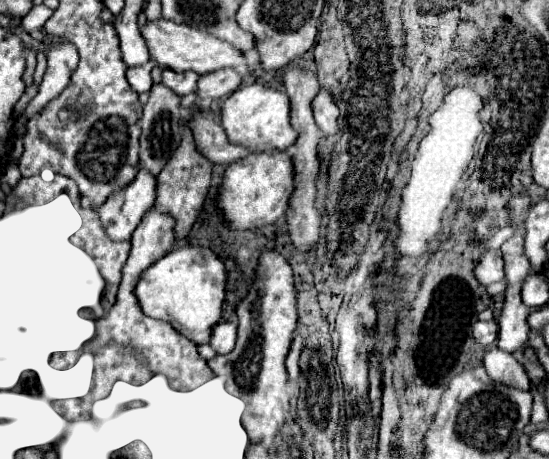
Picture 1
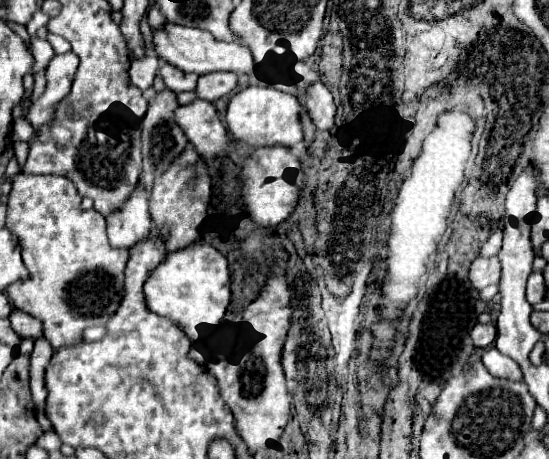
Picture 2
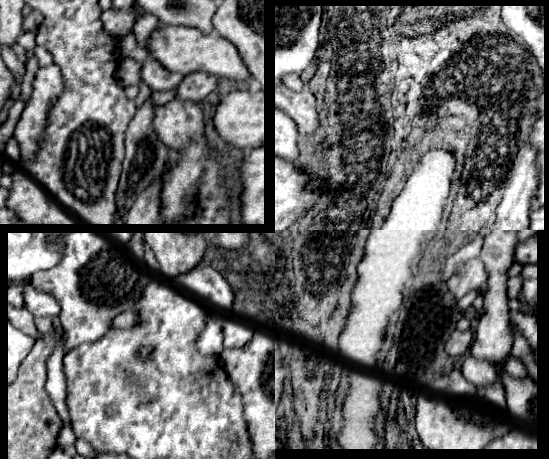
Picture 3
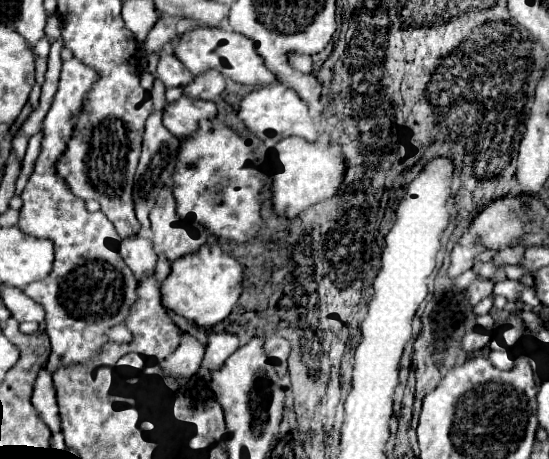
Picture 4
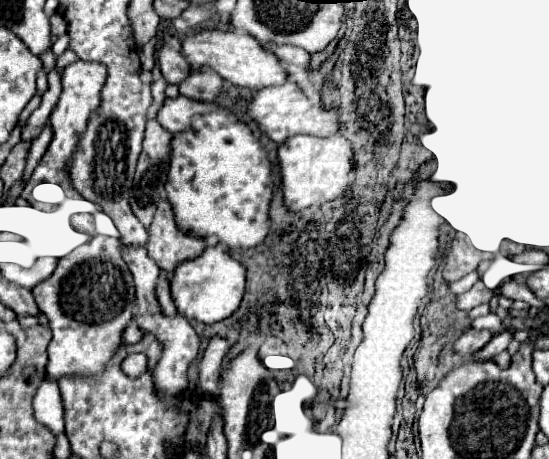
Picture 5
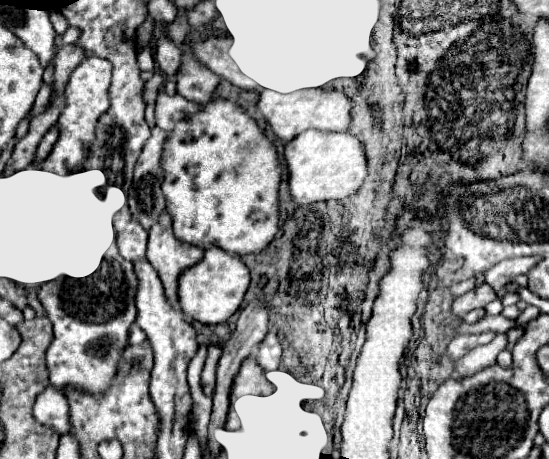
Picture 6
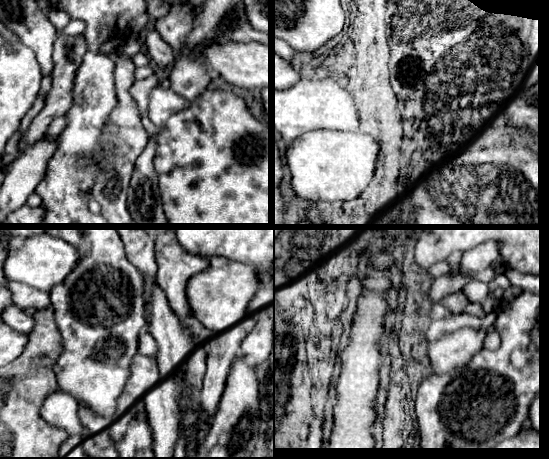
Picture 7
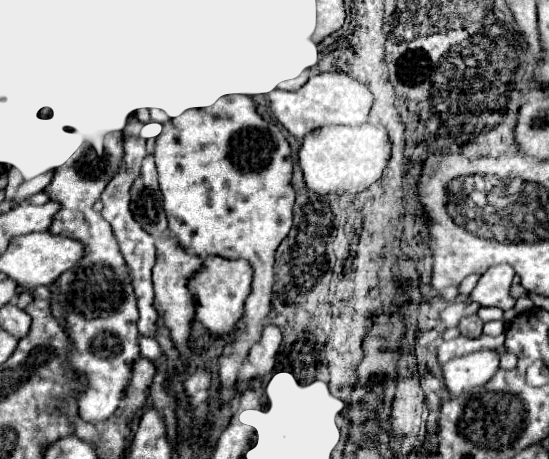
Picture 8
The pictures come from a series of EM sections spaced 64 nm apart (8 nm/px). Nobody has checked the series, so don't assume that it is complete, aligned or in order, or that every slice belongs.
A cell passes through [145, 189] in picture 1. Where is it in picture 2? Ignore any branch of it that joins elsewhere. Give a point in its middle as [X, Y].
[131, 224]

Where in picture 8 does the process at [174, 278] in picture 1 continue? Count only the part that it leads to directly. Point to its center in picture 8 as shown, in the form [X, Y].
[220, 289]

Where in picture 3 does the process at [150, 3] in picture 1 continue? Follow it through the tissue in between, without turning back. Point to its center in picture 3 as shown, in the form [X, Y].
[145, 25]

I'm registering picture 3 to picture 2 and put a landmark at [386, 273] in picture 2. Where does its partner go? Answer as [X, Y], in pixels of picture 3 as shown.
[363, 282]

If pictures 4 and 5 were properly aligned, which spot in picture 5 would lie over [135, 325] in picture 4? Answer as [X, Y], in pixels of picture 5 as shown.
[135, 325]

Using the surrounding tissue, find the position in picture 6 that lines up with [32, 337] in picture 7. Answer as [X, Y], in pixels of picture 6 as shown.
[27, 333]

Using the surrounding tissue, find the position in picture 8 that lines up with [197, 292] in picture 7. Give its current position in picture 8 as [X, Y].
[193, 288]

